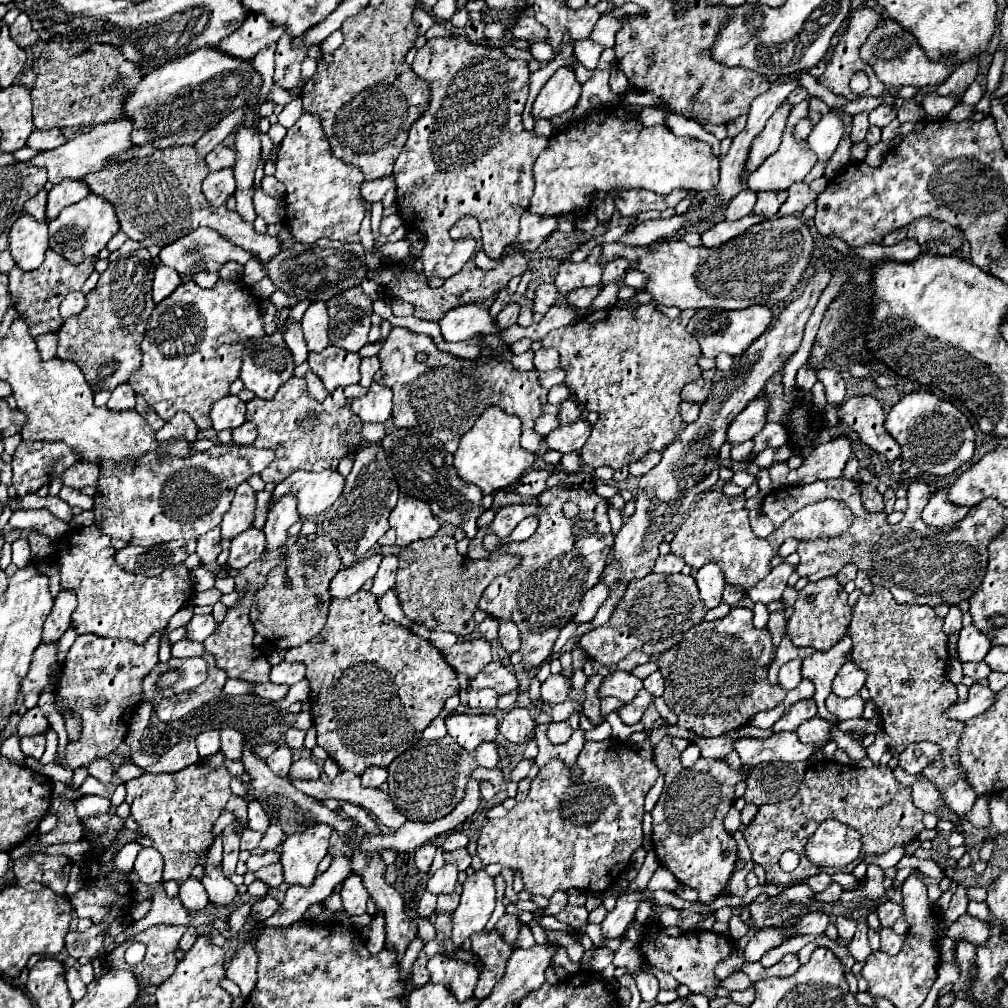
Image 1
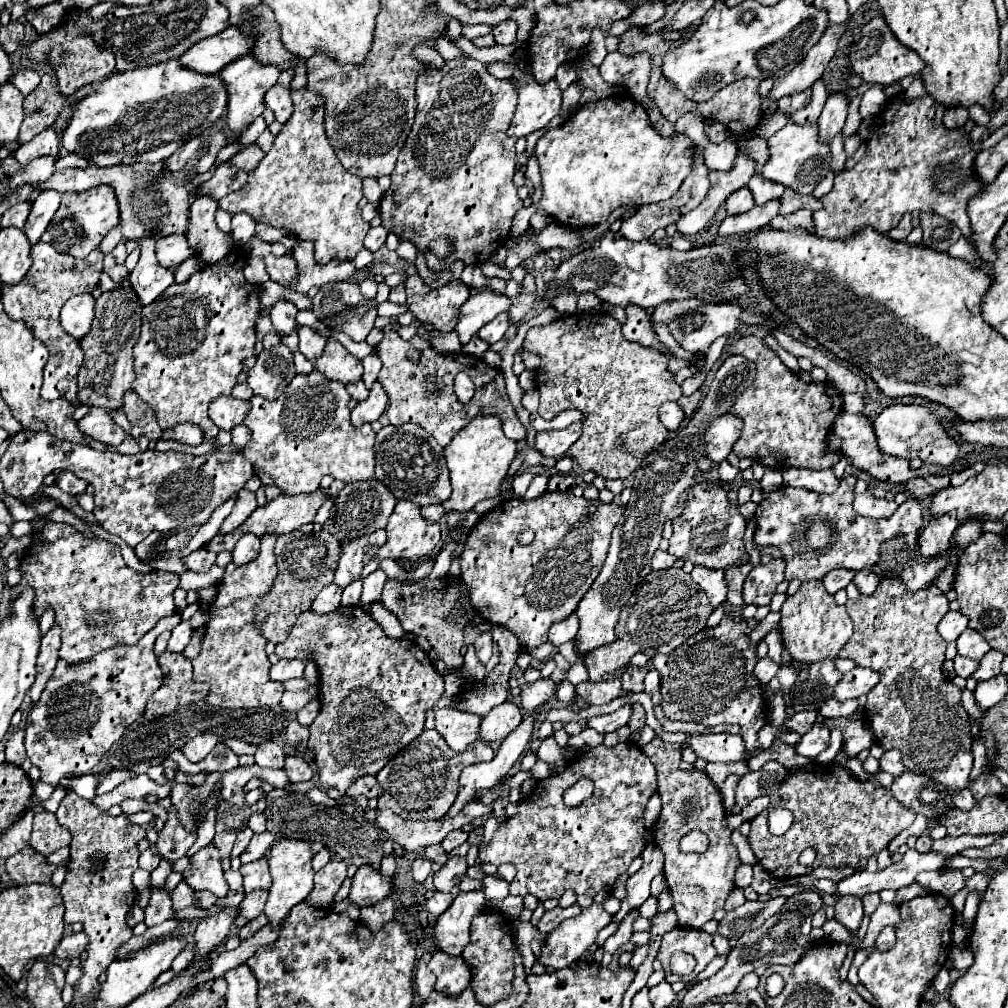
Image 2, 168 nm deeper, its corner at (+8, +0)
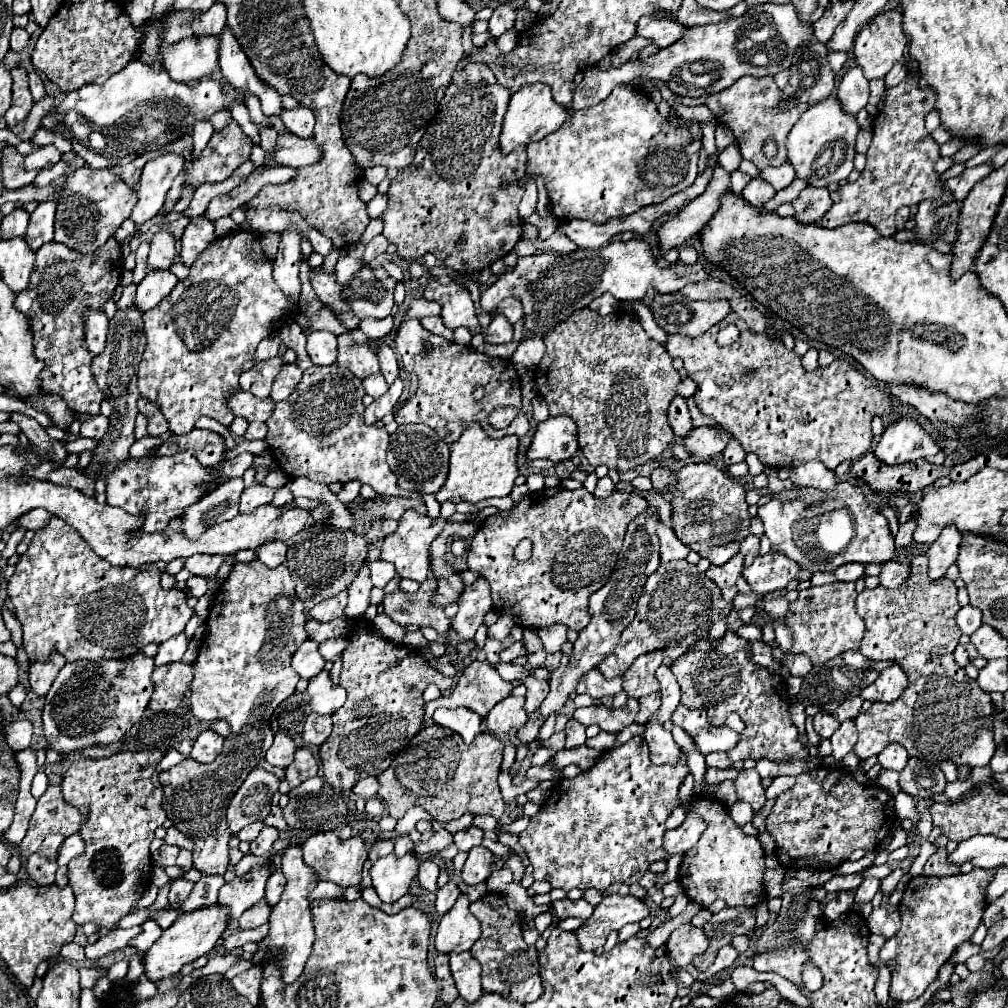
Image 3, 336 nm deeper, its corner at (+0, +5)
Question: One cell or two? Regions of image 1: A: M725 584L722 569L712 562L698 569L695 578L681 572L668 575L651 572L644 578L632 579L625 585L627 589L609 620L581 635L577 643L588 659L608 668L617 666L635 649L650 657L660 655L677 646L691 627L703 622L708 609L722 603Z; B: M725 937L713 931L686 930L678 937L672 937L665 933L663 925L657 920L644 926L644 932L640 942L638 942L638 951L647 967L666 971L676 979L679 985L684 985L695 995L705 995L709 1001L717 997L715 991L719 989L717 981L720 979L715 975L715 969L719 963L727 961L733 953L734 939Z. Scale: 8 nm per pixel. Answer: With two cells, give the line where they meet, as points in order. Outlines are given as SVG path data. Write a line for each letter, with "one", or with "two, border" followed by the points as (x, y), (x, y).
A: two, border (694, 578), (698, 589), (698, 596), (707, 609)
B: one

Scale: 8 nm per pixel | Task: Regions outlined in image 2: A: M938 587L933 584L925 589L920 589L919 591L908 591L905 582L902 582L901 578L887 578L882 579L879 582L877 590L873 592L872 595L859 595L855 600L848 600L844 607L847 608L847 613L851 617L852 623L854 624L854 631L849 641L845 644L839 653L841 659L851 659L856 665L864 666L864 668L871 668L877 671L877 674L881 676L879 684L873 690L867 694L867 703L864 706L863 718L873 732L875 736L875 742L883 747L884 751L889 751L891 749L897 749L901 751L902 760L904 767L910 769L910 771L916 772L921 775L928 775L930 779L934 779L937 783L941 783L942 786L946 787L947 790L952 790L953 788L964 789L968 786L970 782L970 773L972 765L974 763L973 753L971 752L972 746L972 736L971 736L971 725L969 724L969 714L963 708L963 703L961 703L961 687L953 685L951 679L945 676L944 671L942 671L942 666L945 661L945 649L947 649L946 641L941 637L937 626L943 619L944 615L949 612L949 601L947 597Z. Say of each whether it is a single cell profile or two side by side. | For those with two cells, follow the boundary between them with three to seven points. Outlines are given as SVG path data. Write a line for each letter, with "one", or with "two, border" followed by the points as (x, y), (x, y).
A: one

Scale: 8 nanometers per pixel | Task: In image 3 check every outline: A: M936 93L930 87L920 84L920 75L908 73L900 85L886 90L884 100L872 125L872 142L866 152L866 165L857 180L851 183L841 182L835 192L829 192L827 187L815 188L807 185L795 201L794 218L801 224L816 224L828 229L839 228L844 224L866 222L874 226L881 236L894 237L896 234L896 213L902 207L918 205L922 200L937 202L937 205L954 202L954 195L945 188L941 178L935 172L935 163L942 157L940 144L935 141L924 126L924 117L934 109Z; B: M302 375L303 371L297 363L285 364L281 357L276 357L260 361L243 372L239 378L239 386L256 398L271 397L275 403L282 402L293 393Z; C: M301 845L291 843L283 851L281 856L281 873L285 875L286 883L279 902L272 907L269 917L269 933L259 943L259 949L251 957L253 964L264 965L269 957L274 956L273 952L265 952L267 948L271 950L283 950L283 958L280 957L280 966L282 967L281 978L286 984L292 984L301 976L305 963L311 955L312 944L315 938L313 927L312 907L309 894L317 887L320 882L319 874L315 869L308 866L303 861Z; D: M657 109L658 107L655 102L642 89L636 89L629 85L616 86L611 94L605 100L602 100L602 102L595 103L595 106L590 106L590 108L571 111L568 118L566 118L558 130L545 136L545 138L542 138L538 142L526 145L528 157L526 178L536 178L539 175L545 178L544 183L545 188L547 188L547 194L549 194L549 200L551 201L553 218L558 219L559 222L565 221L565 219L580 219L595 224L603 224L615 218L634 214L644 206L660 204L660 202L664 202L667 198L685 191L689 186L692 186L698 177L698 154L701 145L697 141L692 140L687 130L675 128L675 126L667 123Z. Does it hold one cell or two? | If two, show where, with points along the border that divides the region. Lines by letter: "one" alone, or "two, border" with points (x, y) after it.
A: two, border (830, 192), (831, 205), (820, 219), (820, 222)
B: two, border (282, 362), (273, 378), (269, 391), (270, 396)
C: one
D: one

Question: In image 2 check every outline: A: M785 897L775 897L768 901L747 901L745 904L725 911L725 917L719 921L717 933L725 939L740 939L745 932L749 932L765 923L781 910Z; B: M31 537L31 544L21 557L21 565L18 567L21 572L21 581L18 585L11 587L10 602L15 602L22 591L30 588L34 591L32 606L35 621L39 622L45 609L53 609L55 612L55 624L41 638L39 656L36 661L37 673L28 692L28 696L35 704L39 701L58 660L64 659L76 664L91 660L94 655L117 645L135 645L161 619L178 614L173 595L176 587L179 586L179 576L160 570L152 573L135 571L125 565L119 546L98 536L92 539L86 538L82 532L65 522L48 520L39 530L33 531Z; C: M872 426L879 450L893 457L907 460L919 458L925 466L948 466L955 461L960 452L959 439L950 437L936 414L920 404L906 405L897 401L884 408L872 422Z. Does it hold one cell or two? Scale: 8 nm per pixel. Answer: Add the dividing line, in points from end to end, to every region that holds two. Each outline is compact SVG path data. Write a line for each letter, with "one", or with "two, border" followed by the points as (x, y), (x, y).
A: one
B: two, border (55, 624), (59, 628), (60, 645), (57, 653), (60, 658)
C: one

